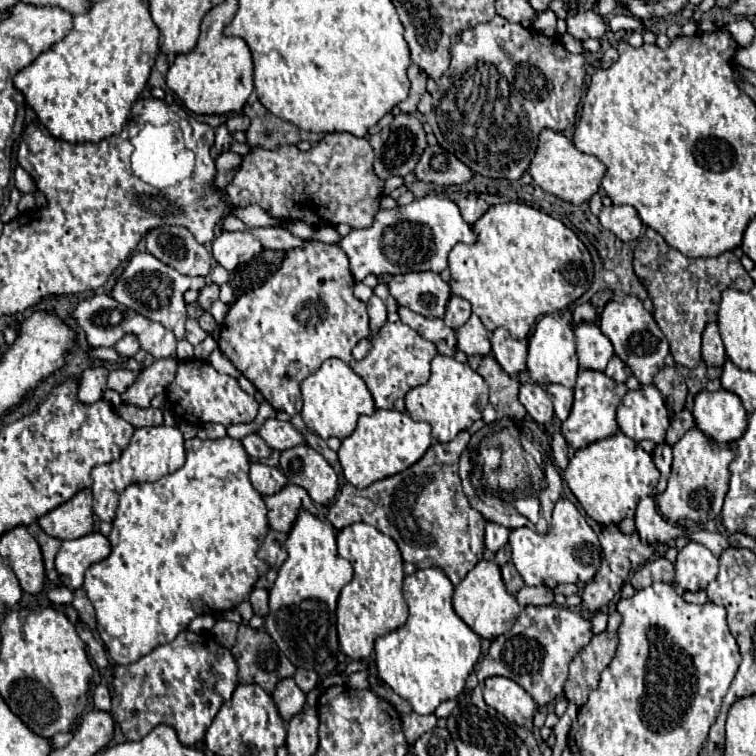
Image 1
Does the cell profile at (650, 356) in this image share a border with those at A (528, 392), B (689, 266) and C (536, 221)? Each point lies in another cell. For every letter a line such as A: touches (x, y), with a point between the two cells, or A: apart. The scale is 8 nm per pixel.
A: apart
B: touches (663, 334)
C: apart

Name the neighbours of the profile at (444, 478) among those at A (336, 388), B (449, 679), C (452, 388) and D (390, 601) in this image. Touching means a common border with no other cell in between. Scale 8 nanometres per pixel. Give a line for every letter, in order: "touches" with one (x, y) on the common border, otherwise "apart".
A: apart
B: touches (441, 570)
C: touches (452, 438)
D: touches (381, 532)

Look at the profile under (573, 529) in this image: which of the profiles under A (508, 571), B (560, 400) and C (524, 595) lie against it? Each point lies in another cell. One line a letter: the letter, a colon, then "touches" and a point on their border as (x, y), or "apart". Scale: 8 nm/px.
A: touches (517, 571)
B: apart
C: touches (538, 585)

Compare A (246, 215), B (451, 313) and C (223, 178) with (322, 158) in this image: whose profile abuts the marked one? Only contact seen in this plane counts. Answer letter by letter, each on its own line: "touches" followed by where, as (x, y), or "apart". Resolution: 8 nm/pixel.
A: touches (262, 208)
B: apart
C: touches (234, 171)

